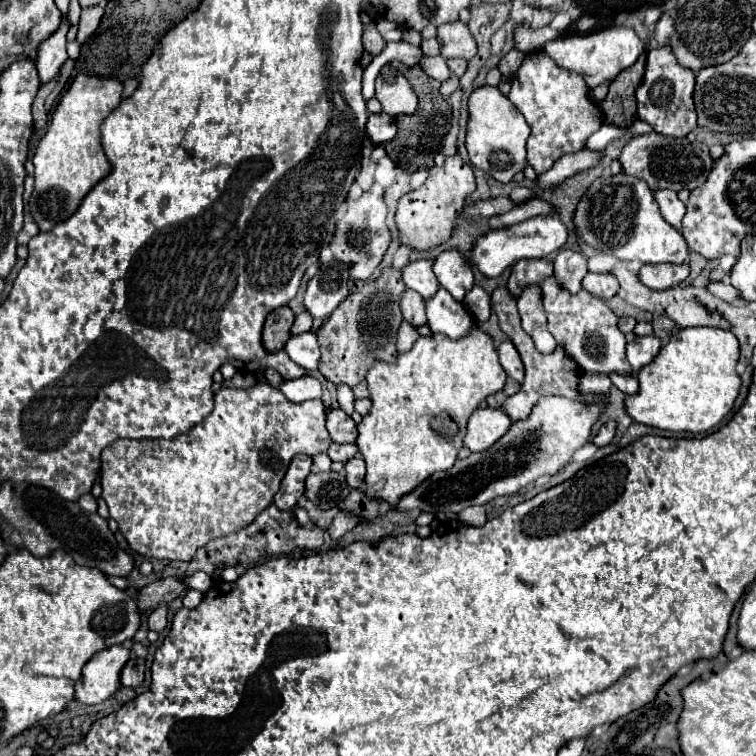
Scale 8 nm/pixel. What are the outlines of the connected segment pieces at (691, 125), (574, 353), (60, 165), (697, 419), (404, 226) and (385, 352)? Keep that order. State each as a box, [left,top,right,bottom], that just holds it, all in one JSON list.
[[637,47,697,137],[541,277,637,375],[29,75,123,231],[625,327,741,431],[395,153,477,249],[317,267,405,387]]

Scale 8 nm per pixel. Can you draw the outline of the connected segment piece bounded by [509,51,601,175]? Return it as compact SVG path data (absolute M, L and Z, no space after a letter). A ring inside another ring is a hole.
M543 51L525 57L511 83L509 99L531 127L527 141L527 163L537 171L537 175L549 171L563 155L581 151L587 137L601 127L601 111L587 97L585 81L579 75L559 69Z

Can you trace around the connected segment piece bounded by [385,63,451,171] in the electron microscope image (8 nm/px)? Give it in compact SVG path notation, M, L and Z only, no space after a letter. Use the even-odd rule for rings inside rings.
M397 63L397 69L401 69L401 73L405 73L405 77L409 79L409 83L413 85L413 89L415 89L415 93L419 97L419 109L413 115L405 115L405 117L397 117L395 119L397 135L393 137L393 141L385 143L385 149L387 149L387 155L391 159L395 159L405 169L411 169L411 171L429 169L433 165L435 155L439 153L441 143L445 141L445 135L449 133L449 127L451 127L451 105L439 93L441 81L431 79L421 69L421 65L407 67L403 63Z

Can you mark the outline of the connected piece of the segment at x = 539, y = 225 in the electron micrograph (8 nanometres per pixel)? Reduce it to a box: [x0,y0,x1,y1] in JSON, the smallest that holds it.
[469,211,567,277]

